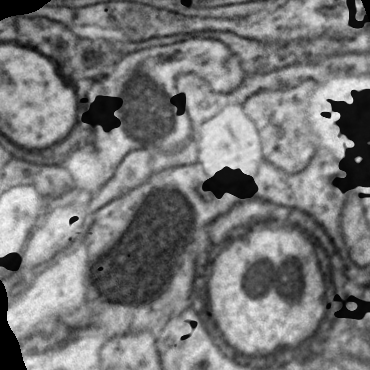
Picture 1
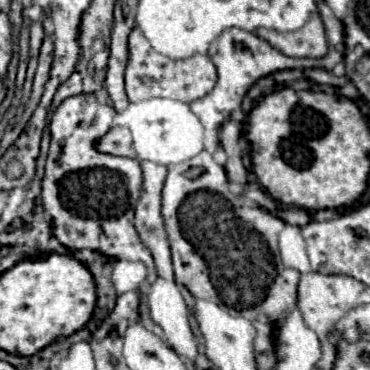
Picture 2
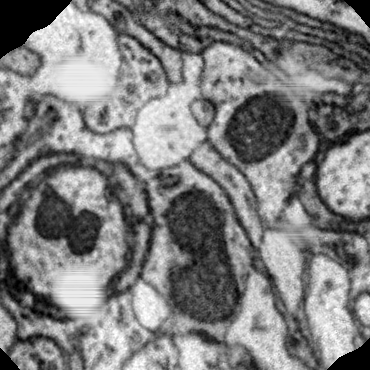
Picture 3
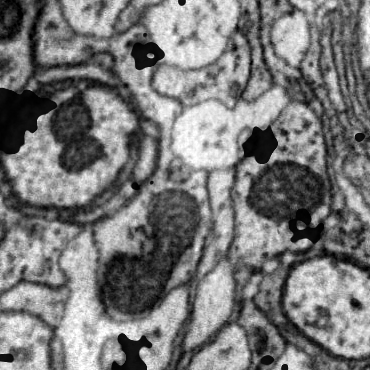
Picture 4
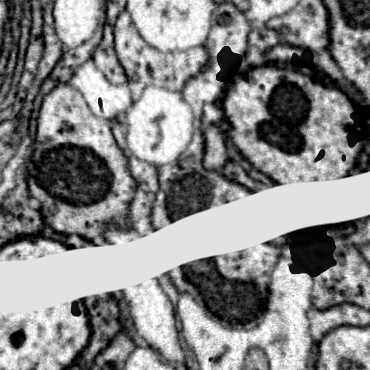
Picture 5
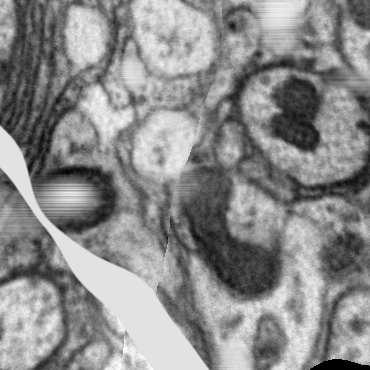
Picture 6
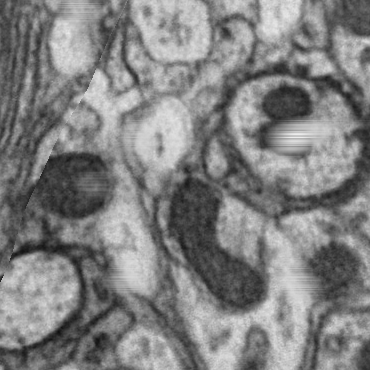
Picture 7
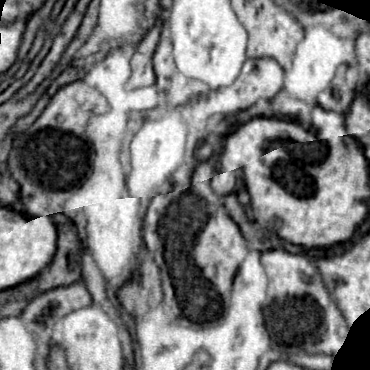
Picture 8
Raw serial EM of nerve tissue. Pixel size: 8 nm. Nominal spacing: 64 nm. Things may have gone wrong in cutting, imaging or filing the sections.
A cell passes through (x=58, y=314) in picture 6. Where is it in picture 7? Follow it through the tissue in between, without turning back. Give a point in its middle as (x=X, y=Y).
(x=30, y=298)

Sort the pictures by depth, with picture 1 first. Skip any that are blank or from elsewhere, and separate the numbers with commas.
1, 2, 3, 4, 5, 6, 7, 8

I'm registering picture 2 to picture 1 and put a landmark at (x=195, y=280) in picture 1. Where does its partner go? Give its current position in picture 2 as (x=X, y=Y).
(x=277, y=211)

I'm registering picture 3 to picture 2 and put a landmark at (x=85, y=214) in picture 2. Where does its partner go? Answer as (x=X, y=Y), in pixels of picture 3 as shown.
(x=278, y=140)

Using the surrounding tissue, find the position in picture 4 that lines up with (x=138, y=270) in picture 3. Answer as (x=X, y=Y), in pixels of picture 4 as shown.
(x=93, y=218)

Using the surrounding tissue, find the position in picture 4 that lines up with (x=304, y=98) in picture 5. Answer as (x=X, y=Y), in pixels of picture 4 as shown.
(x=62, y=113)

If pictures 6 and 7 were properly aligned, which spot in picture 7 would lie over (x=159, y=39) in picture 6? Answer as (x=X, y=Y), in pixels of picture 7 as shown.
(x=160, y=25)

